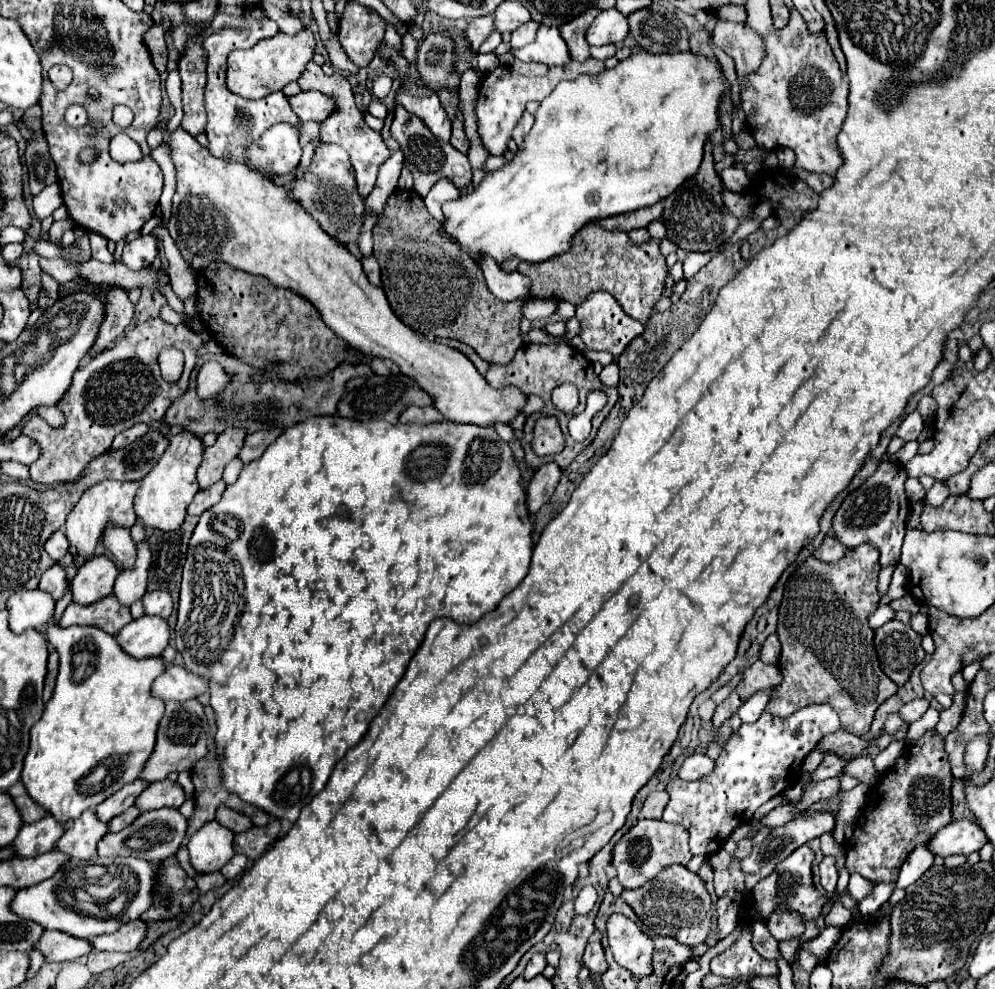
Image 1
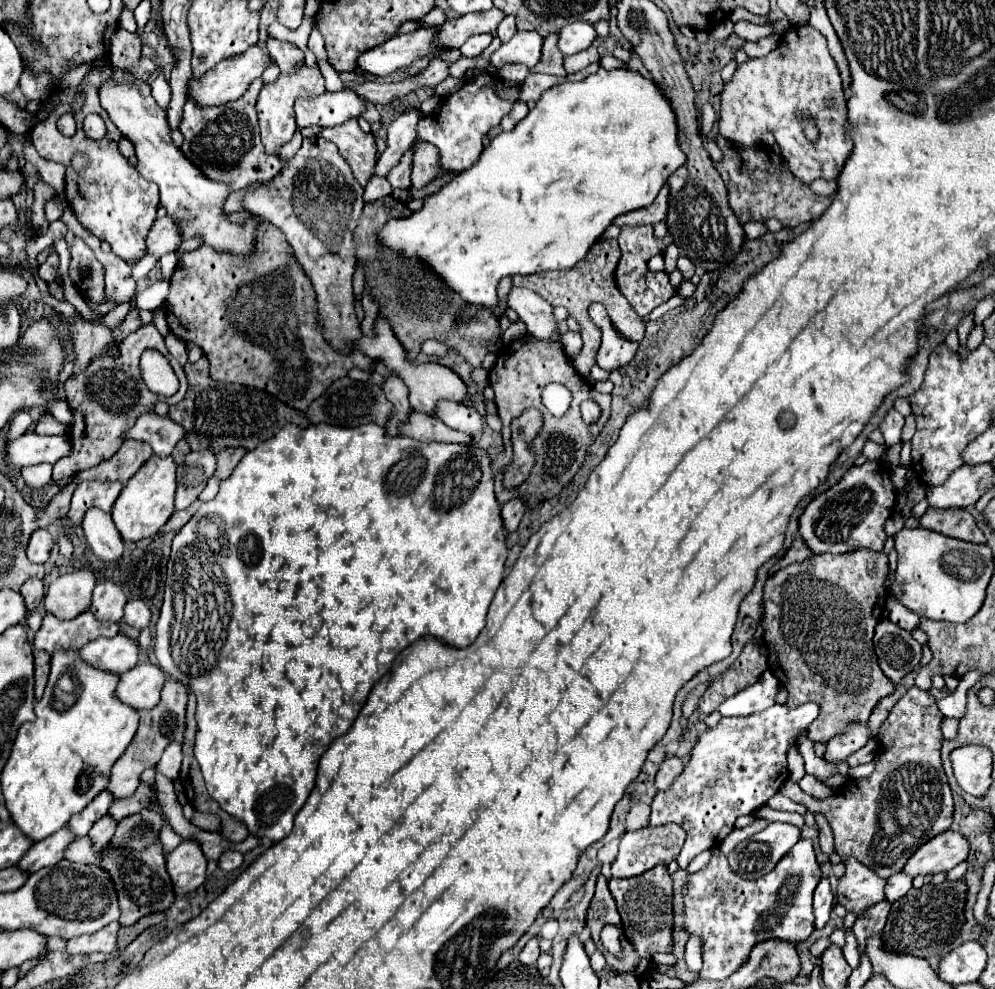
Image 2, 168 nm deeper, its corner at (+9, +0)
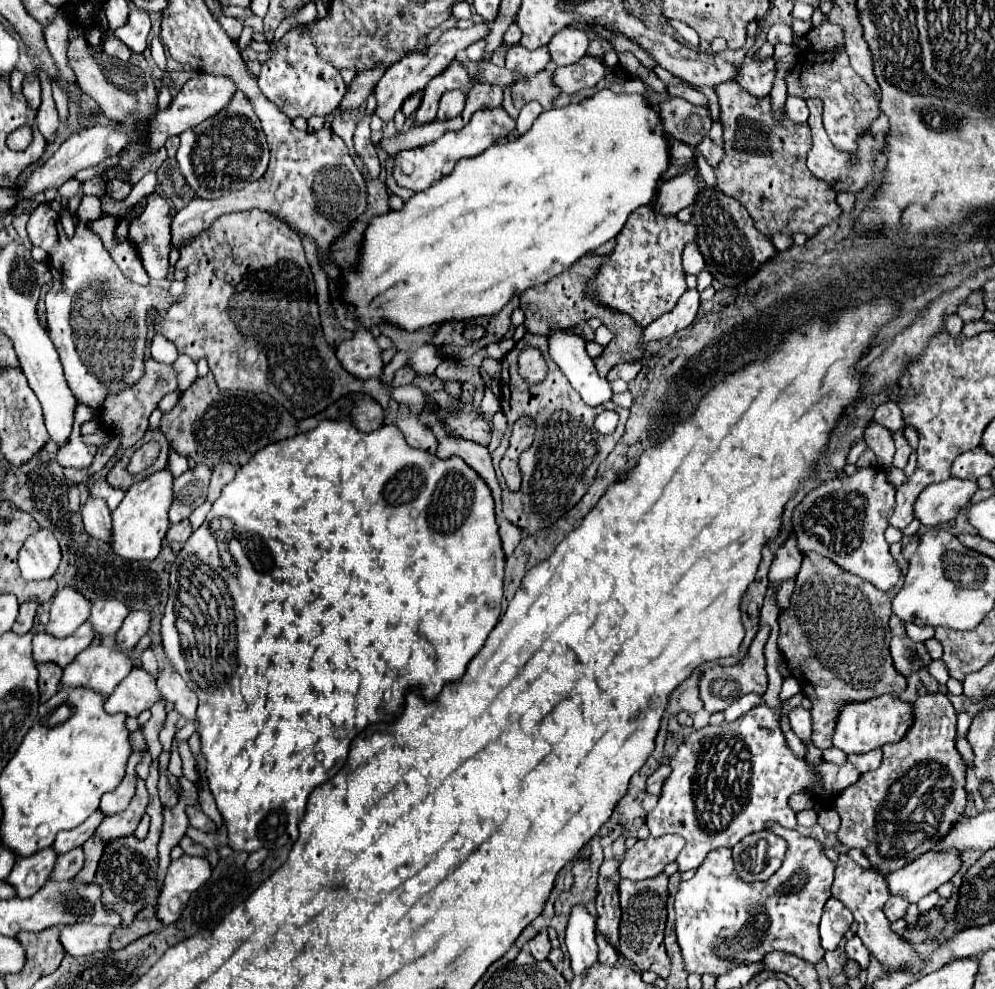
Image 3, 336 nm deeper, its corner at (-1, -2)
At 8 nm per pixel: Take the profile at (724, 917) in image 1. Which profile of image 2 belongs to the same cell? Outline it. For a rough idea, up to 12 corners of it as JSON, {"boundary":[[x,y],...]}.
{"boundary":[[696,934],[686,944],[686,964],[702,968],[704,942]]}

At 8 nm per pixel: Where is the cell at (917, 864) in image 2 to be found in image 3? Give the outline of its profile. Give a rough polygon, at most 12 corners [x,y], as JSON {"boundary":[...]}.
{"boundary":[[956,852],[922,854],[886,876],[890,894],[918,902],[960,868]]}

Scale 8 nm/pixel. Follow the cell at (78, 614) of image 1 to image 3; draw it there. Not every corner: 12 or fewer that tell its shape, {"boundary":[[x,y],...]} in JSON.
{"boundary":[[84,622],[62,640],[44,632],[32,640],[36,664],[66,668],[92,644],[94,630]]}

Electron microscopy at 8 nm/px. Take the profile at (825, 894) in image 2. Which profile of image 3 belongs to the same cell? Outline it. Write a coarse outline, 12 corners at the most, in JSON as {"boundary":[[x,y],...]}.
{"boundary":[[830,898],[820,920],[820,944],[836,950],[852,914]]}

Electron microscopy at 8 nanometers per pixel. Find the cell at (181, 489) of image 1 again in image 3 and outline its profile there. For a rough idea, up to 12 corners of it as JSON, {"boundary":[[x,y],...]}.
{"boundary":[[172,474],[136,482],[112,512],[110,548],[154,560],[170,526]]}

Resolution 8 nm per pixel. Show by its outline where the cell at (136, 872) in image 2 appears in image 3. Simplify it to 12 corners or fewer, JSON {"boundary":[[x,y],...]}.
{"boundary":[[158,760],[144,780],[152,818],[144,840],[108,842],[96,878],[106,908],[130,926],[154,906],[162,828]]}

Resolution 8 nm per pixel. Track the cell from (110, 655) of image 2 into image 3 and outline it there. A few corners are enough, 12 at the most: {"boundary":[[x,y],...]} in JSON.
{"boundary":[[92,644],[60,684],[108,696],[130,670],[126,654]]}

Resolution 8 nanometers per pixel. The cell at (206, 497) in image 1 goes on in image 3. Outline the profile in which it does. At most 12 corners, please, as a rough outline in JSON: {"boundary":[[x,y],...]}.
{"boundary":[[190,522],[168,528],[168,542],[184,542],[192,534]]}

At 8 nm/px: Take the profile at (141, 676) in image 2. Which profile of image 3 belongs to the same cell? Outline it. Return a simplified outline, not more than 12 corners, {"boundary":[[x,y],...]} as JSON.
{"boundary":[[134,668],[106,698],[108,714],[138,716],[160,700],[156,680]]}

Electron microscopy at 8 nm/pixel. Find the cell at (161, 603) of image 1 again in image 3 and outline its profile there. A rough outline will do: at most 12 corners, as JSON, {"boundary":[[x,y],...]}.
{"boundary":[[134,610],[116,634],[122,652],[132,650],[150,628],[150,614]]}

